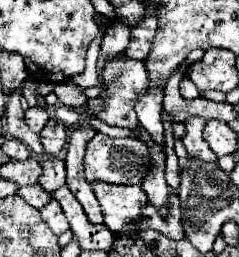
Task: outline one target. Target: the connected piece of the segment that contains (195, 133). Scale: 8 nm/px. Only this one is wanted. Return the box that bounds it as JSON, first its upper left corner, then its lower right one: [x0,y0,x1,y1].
[183,117,217,163]

